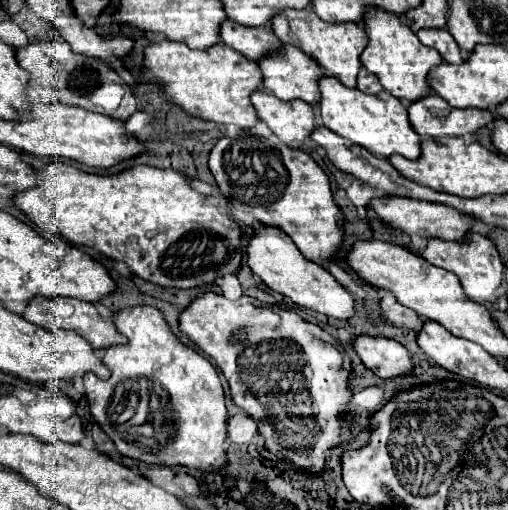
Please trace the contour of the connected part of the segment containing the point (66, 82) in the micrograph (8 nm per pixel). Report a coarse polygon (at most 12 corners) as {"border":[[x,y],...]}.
{"border":[[66,42],[16,48],[30,72],[30,96],[126,120],[138,110],[132,90],[116,110],[88,100],[114,68],[76,54]]}

